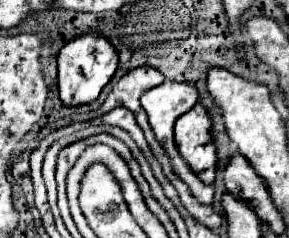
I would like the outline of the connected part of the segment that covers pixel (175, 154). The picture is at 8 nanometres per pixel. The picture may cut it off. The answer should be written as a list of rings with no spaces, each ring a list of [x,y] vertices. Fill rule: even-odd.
[[[165,79],[161,85],[157,85],[157,87],[149,89],[149,91],[145,91],[145,93],[141,95],[141,105],[143,105],[143,109],[145,109],[147,115],[149,115],[149,123],[151,123],[153,131],[155,131],[157,139],[163,143],[167,155],[171,157],[171,163],[173,163],[175,173],[189,185],[189,189],[191,189],[191,193],[193,193],[195,199],[199,199],[201,203],[209,205],[209,203],[213,201],[213,185],[199,185],[199,181],[195,181],[195,179],[197,179],[195,173],[191,173],[191,169],[187,169],[187,163],[179,157],[179,149],[177,149],[175,139],[173,139],[173,127],[175,127],[175,121],[177,121],[183,113],[187,113],[187,111],[197,103],[197,99],[199,99],[199,93],[197,93],[197,87],[195,87],[195,85]]]

